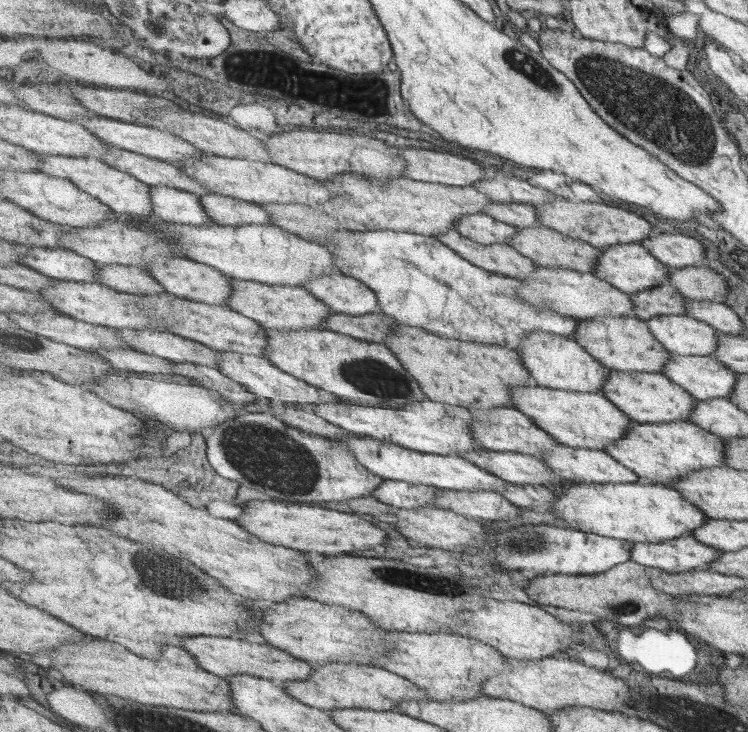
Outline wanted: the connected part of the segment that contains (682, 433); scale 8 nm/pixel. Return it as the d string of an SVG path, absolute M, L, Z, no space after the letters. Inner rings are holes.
M689 421L671 423L631 422L628 434L615 445L603 449L628 469L634 470L648 482L674 482L696 470L725 466L725 438L715 436L703 427Z

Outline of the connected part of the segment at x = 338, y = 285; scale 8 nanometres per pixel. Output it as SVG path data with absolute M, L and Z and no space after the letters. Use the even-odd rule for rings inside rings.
M341 272L324 274L303 284L335 313L353 316L380 312L378 294L367 283Z

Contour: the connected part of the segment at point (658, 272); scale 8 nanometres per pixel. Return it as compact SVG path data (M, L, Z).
M639 242L605 247L600 260L598 260L598 268L594 270L593 274L599 278L607 279L611 284L619 287L619 290L631 295L665 284L666 280L670 280L672 269L673 267L660 261Z

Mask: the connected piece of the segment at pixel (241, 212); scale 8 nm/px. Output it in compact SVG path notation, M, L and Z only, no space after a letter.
M205 195L203 206L215 223L223 226L243 226L267 224L272 222L272 216L258 203L252 203L231 196Z

